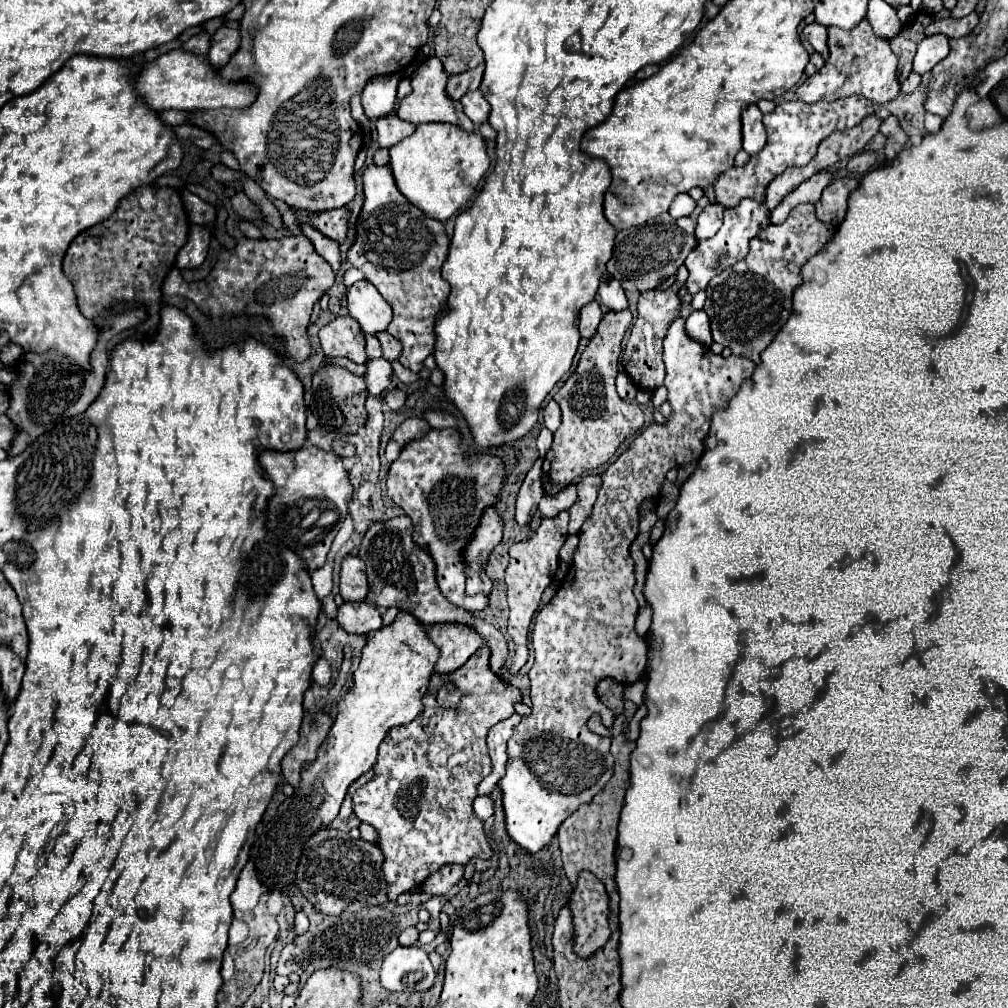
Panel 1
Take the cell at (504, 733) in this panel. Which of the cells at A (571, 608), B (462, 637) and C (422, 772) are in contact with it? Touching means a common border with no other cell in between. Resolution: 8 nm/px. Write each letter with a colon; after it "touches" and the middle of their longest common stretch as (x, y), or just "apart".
A: touches (506, 751)
B: apart
C: touches (488, 750)

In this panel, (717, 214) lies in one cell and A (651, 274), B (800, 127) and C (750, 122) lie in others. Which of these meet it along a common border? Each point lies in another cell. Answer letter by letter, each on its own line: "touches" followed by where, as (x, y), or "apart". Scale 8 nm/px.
A: touches (695, 234)
B: touches (721, 203)
C: apart

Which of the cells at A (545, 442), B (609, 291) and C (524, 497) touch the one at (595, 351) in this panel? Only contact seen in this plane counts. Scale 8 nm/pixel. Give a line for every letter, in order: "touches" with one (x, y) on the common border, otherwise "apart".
A: touches (550, 447)
B: touches (618, 310)
C: touches (542, 477)

